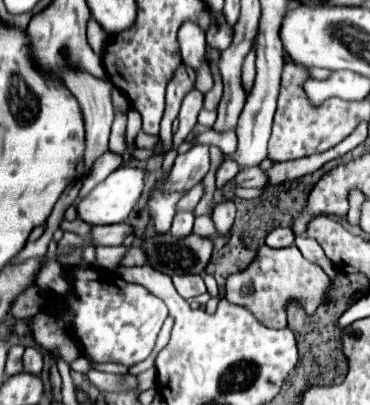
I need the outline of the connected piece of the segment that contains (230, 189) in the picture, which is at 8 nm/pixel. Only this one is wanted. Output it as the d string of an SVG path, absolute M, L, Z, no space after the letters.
M254 166L254 168L244 168L244 170L240 170L230 182L224 184L222 192L224 192L226 200L234 200L234 198L236 198L236 196L234 196L234 188L236 188L236 186L240 186L240 188L264 188L266 184L268 184L268 180L266 180L264 172L262 172L258 166Z

